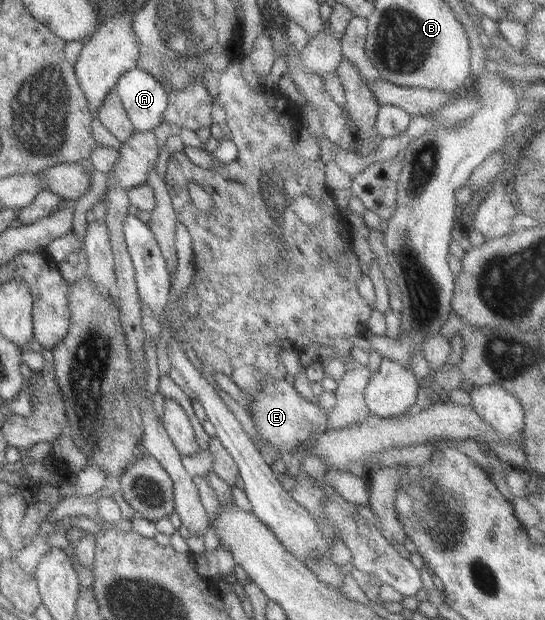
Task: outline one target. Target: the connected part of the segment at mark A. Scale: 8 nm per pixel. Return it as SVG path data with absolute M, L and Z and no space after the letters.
M131 68L119 76L113 90L134 132L151 131L160 124L167 107L167 90L153 76L139 68Z

